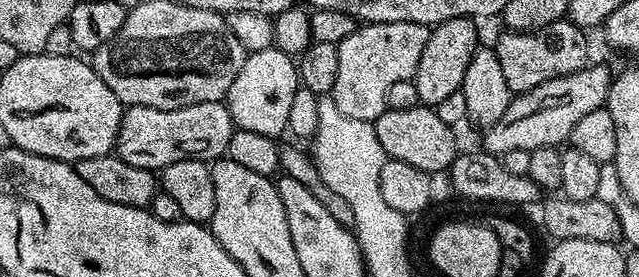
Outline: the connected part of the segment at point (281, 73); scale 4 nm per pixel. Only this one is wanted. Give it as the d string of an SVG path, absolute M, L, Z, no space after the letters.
M272 46L262 51L250 51L243 61L243 69L231 81L227 106L234 124L240 130L281 137L287 131L291 101L299 86L294 56Z

